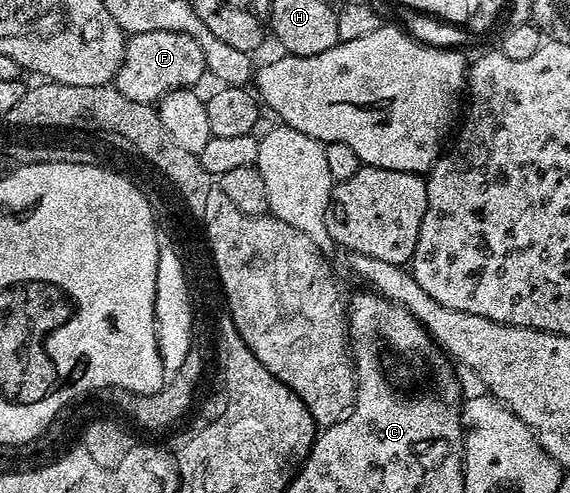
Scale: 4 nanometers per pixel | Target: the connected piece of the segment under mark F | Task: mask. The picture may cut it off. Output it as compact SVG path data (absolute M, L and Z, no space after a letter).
M181 32L137 33L127 39L127 48L123 60L115 74L113 85L129 101L158 104L163 96L179 87L194 88L205 77L206 59L200 46L190 35Z

